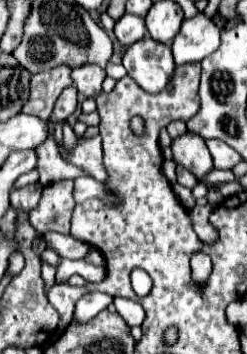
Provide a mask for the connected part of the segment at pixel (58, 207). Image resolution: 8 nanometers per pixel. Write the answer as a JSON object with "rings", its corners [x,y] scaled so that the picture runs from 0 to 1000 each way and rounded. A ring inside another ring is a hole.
{"rings":[[[235,511],[170,540],[170,562],[154,585],[121,602],[121,636],[162,658],[235,653],[275,664],[283,658],[283,613],[300,590],[300,556],[291,556],[291,511]]]}

